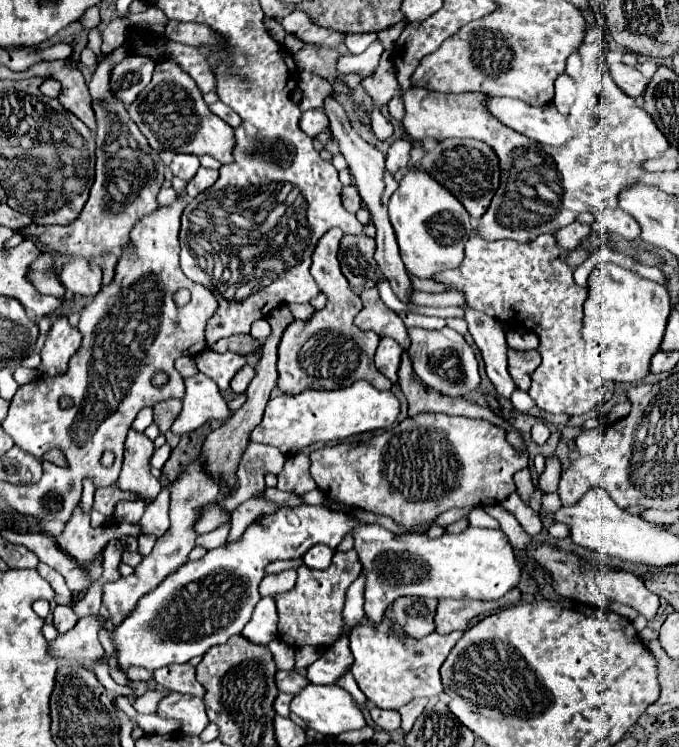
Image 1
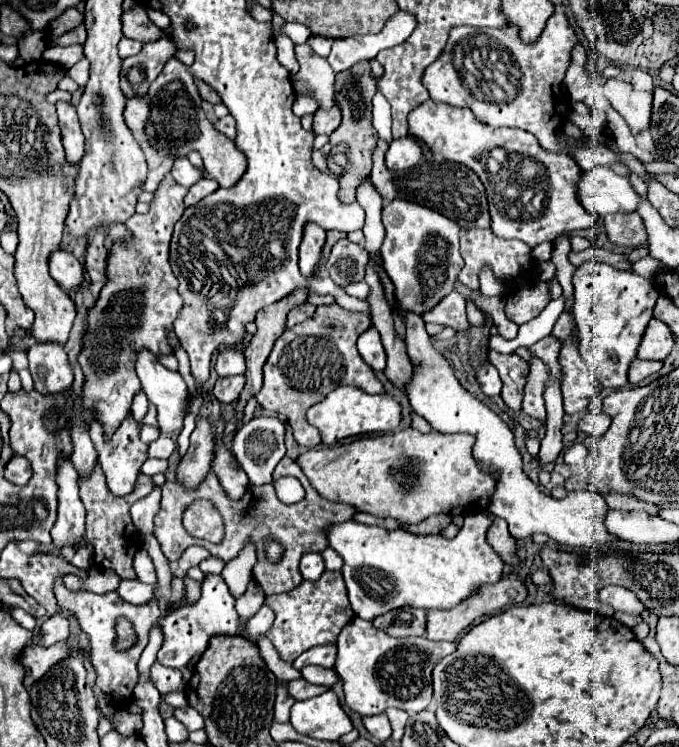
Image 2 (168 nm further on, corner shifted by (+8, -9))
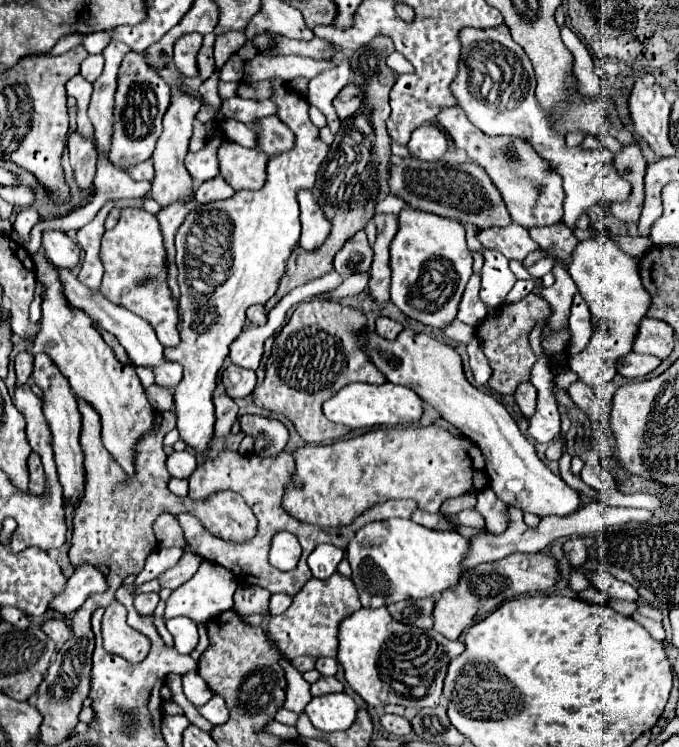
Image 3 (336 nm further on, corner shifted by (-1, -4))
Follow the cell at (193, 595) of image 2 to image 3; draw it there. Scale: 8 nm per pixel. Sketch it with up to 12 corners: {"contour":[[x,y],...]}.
{"contour":[[204,561],[172,591],[164,621],[202,623],[232,607],[236,577]]}

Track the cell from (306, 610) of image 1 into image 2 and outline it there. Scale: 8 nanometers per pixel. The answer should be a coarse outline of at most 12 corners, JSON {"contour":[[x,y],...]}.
{"contour":[[341,572],[267,596],[281,660],[335,642],[353,618]]}

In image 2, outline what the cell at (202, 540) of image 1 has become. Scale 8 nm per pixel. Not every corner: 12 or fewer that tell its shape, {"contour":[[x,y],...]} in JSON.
{"contour":[[191,546],[179,558],[173,576],[183,578],[189,568],[209,558],[201,546]]}

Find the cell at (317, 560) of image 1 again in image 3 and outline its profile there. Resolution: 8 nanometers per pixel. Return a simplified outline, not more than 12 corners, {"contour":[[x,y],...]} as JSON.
{"contour":[[318,545],[308,555],[308,567],[316,579],[336,573],[344,549]]}

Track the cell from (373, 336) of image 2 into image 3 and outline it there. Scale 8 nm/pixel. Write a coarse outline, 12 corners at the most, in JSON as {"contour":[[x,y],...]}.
{"contour":[[378,317],[374,331],[384,339],[394,341],[402,325]]}

